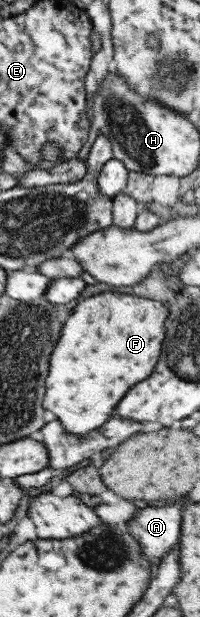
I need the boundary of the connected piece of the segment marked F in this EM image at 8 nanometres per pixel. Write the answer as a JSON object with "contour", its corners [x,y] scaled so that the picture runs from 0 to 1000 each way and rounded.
{"contour":[[[505,473],[390,489],[335,514],[305,543],[245,575],[245,608],[225,614],[215,663],[255,666],[325,702],[415,705],[505,692],[565,669],[595,647],[655,624],[755,608],[815,553],[815,520],[835,501],[795,488],[590,473]]]}

